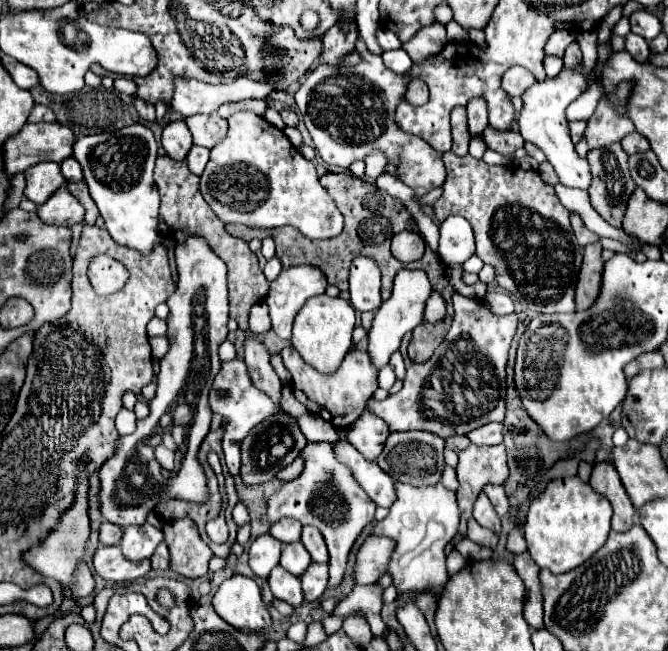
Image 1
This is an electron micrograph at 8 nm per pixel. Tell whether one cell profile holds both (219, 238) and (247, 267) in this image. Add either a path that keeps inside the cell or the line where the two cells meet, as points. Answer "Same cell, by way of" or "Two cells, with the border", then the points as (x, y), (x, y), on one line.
Same cell, by way of (228, 255)

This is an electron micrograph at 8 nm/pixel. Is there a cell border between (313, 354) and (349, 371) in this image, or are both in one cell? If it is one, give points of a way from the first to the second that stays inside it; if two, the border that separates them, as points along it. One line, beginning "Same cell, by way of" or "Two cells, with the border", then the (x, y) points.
Two cells, with the border (292, 346), (299, 352), (305, 363), (317, 369), (319, 373), (327, 375), (339, 369), (350, 348), (353, 346)

